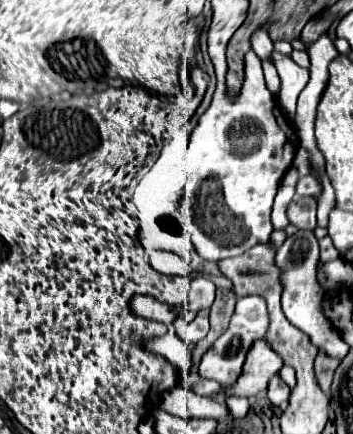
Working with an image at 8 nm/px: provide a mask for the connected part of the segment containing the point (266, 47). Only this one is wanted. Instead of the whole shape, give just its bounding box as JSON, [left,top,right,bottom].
[250,28,274,60]

